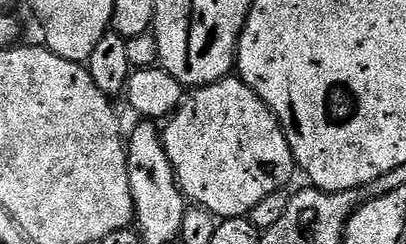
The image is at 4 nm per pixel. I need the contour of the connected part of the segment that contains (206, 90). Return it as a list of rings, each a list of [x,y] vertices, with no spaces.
[[[236,75],[226,76],[213,85],[193,88],[180,102],[180,108],[167,118],[162,136],[164,154],[174,167],[176,182],[180,184],[185,198],[193,206],[211,213],[216,219],[247,217],[251,209],[258,207],[258,203],[266,199],[266,195],[285,188],[292,172],[295,174],[298,169],[280,120]]]

